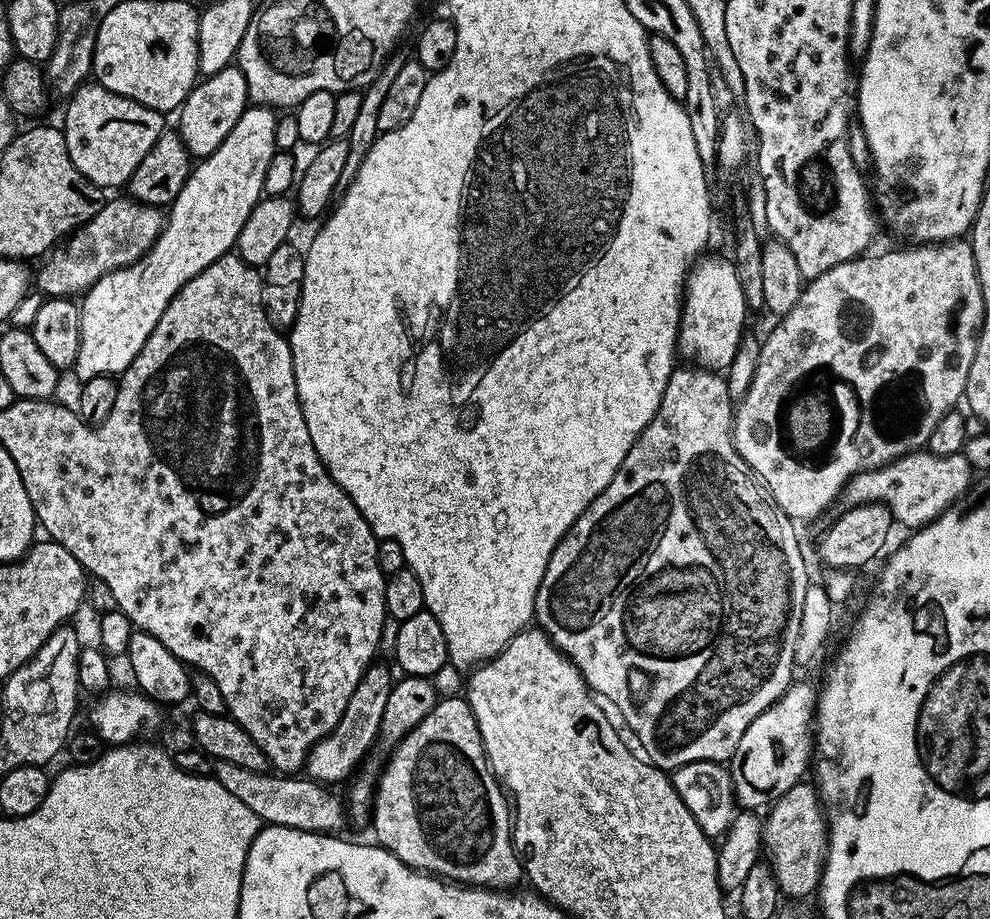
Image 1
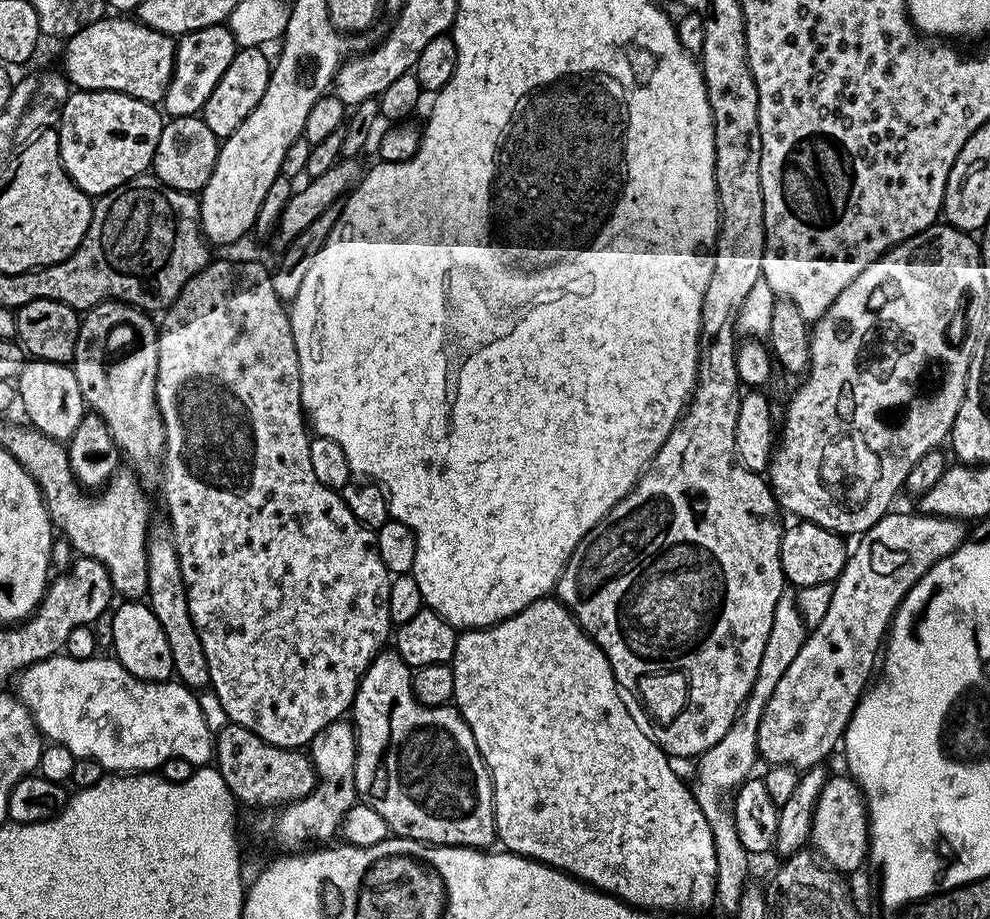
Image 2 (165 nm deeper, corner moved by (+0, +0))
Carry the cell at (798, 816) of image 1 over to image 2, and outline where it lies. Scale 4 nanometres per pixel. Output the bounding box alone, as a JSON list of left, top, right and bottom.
[810,774,869,874]

